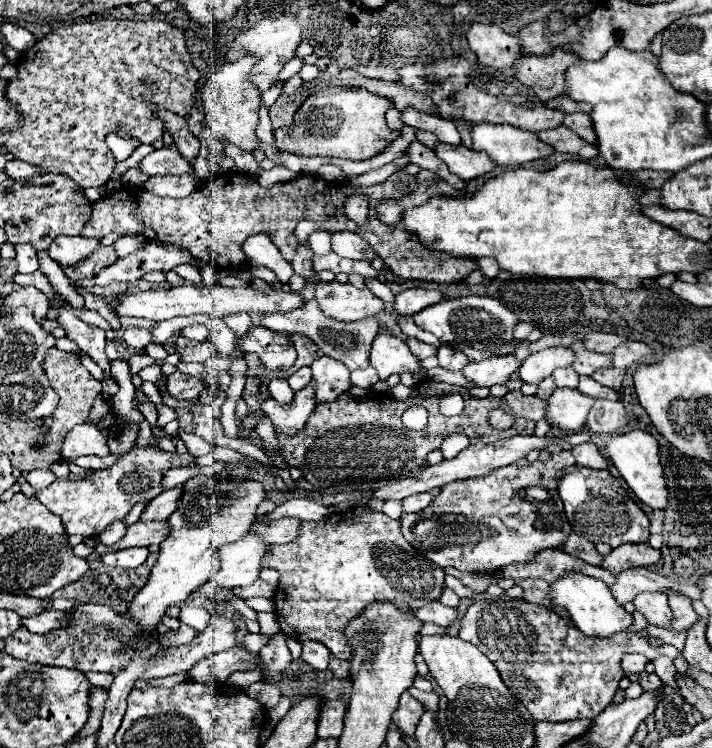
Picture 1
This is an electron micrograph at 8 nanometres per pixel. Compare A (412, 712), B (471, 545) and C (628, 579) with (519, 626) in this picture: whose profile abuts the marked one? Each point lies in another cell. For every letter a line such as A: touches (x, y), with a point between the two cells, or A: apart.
A: apart
B: apart
C: apart

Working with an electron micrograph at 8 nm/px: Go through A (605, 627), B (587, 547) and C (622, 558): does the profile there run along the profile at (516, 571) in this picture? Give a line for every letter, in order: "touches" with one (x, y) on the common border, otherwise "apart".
A: touches (582, 573)
B: touches (579, 558)
C: touches (607, 570)

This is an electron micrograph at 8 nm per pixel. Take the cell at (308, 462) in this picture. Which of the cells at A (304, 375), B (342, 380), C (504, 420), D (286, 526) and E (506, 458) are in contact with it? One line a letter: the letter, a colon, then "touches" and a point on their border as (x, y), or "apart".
A: apart
B: touches (332, 400)
C: touches (494, 425)
D: apart
E: touches (505, 438)

